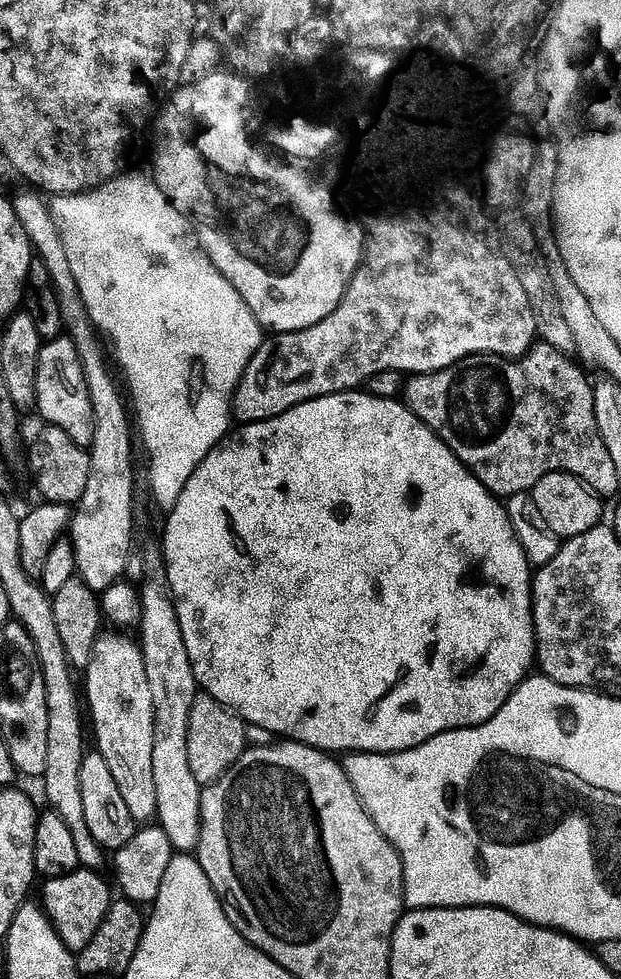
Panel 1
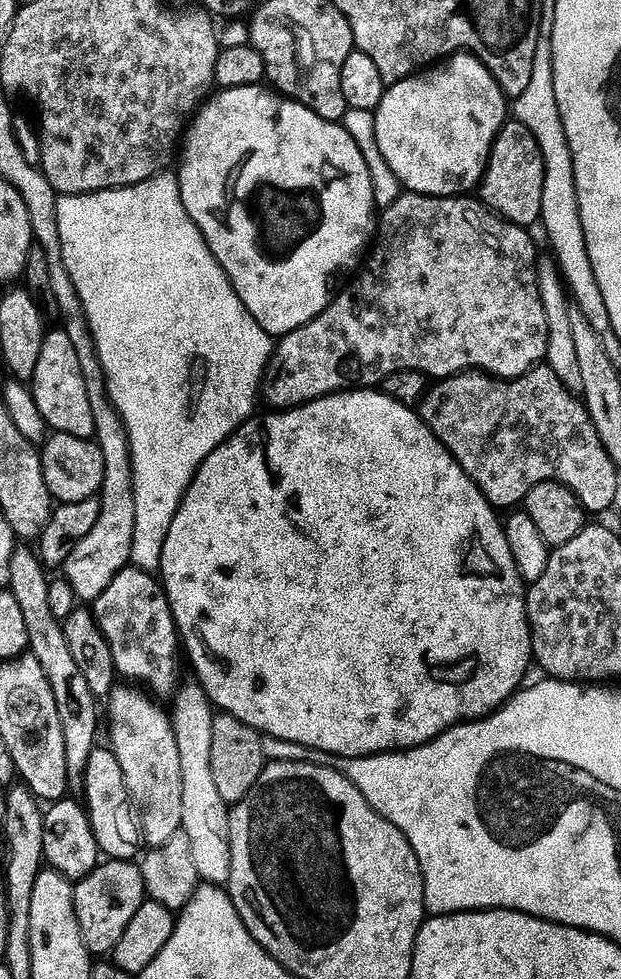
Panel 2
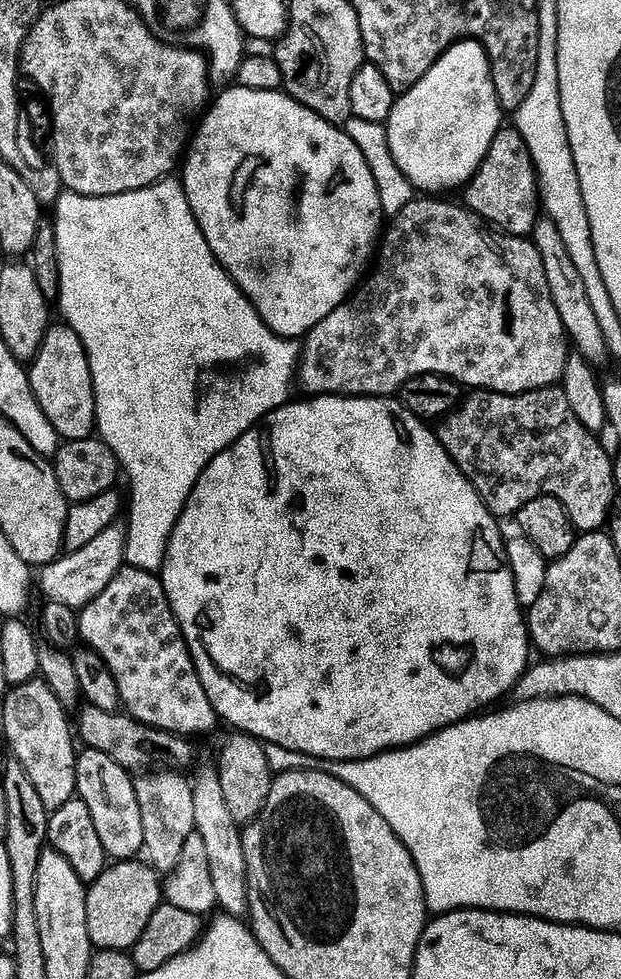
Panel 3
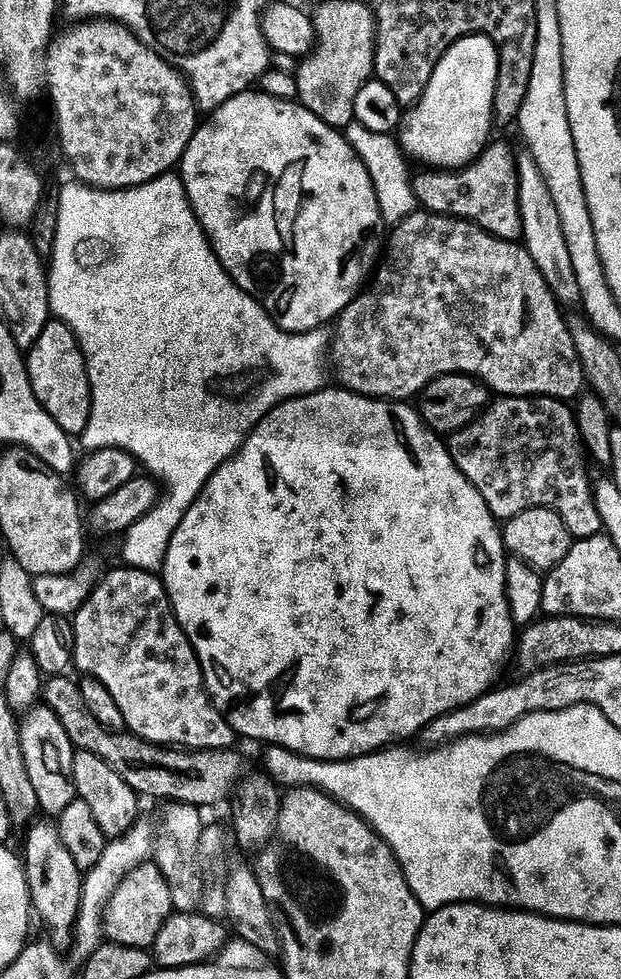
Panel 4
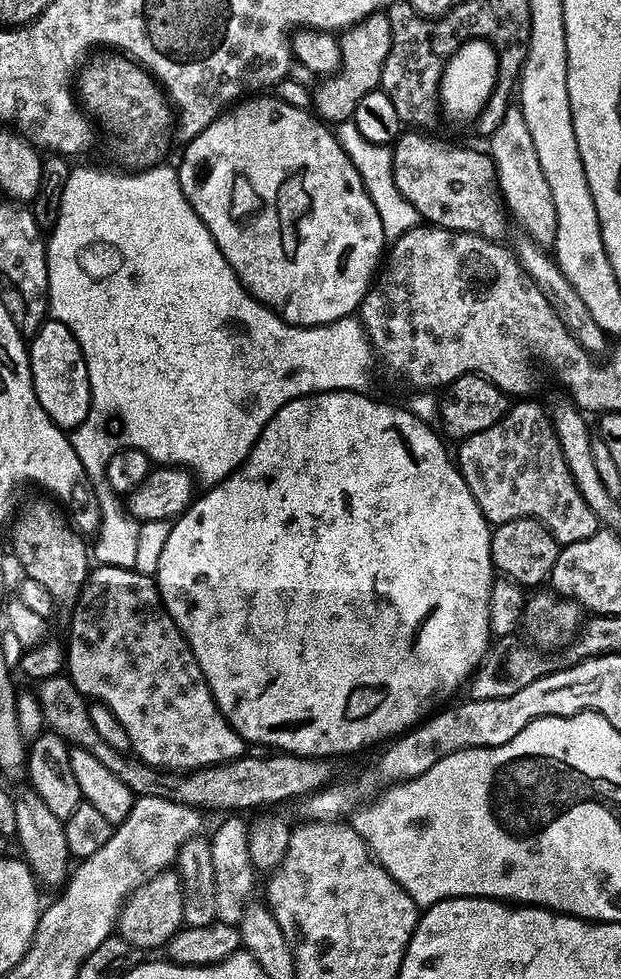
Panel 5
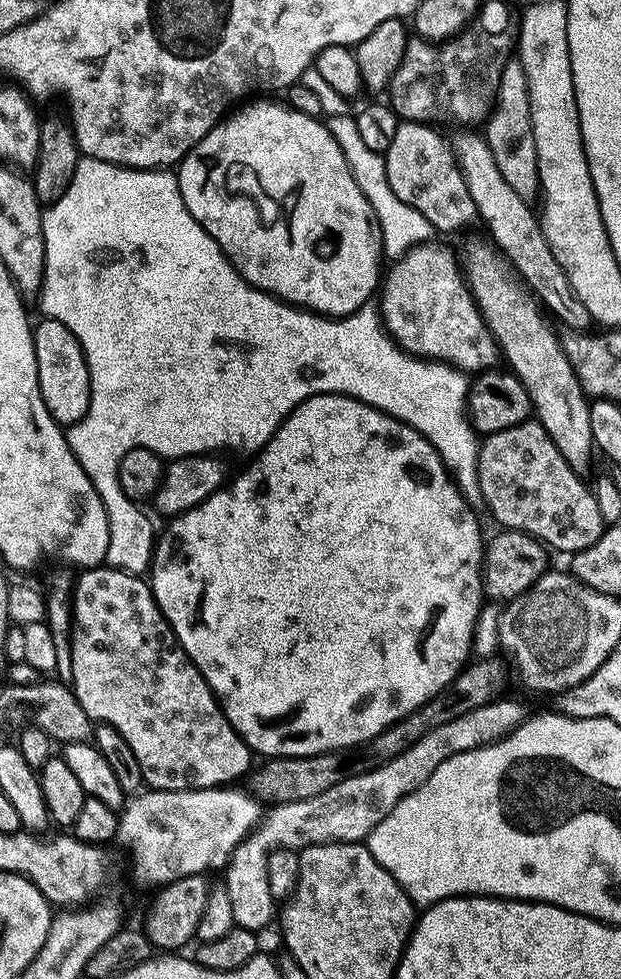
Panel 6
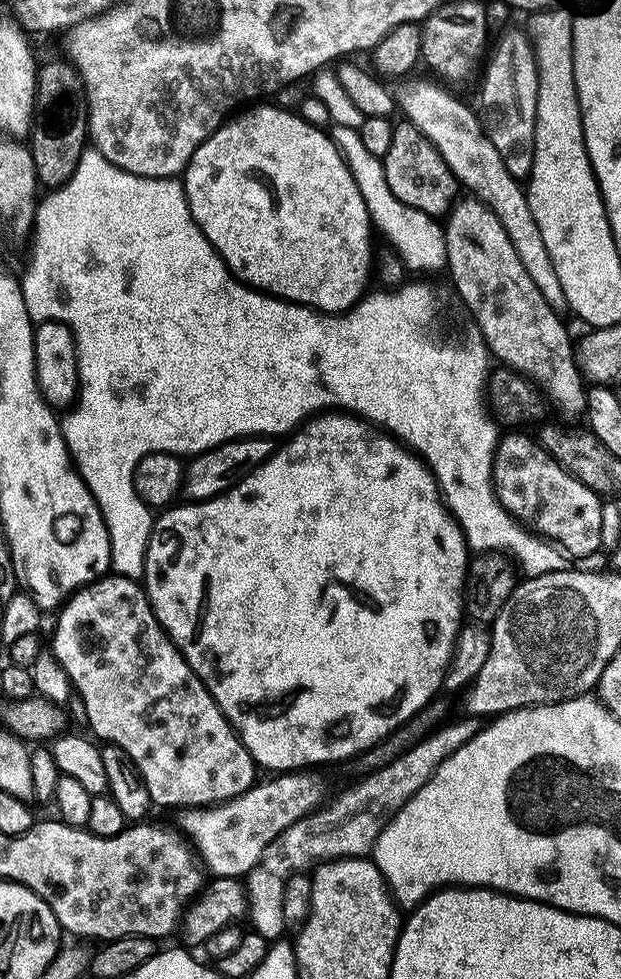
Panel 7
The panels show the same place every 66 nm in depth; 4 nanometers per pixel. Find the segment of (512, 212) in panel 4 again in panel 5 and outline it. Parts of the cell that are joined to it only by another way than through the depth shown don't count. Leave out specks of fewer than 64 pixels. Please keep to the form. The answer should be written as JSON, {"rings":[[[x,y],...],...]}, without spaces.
{"rings":[[[405,131],[392,148],[394,180],[398,182],[398,190],[402,190],[402,198],[418,210],[425,225],[503,241],[510,216],[498,191],[496,164],[491,155],[487,151],[455,148],[420,132],[423,131]]]}

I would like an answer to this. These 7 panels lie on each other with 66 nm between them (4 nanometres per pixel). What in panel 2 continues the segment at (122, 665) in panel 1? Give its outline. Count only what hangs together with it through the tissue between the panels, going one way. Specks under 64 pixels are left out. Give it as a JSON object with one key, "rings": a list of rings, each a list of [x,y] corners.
{"rings":[[[116,686],[106,700],[107,743],[118,758],[118,766],[122,766],[128,792],[138,809],[143,843],[149,849],[161,848],[174,838],[176,832],[181,831],[182,766],[176,735],[171,715],[165,709],[163,712],[151,695],[136,686],[124,687],[128,688]]]}

